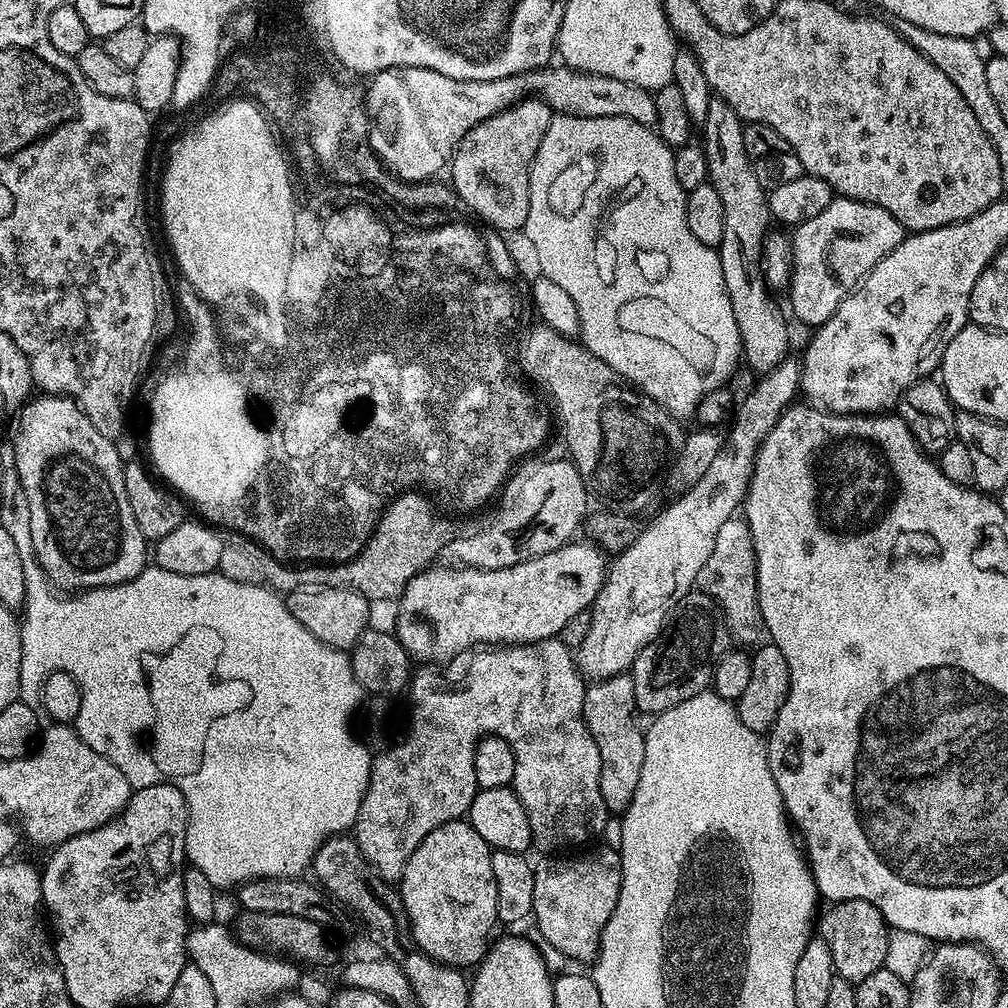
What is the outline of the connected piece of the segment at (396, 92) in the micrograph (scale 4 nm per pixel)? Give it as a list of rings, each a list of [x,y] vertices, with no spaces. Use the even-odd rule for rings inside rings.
[[[545,66],[533,72],[514,74],[510,78],[494,78],[490,82],[474,82],[473,80],[455,80],[446,78],[446,74],[438,74],[425,68],[387,68],[375,73],[366,84],[368,117],[371,120],[369,136],[371,151],[385,160],[387,171],[395,174],[405,182],[428,182],[435,172],[445,171],[451,161],[456,147],[471,128],[486,122],[486,118],[498,115],[508,108],[513,108],[521,101],[535,98],[548,104],[553,113],[563,114],[568,118],[630,118],[633,125],[652,126],[656,123],[654,110],[655,95],[649,89],[638,86],[634,82],[622,82],[620,76],[599,76],[593,72],[581,72],[567,66],[552,68]]]

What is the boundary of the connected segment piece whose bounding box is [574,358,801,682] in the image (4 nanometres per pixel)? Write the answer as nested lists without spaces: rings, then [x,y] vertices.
[[[789,358],[782,361],[781,364],[777,366],[774,370],[765,373],[748,392],[748,397],[745,400],[741,399],[739,401],[738,407],[730,421],[730,427],[727,429],[728,440],[726,439],[721,443],[720,449],[718,450],[717,456],[714,458],[714,462],[710,462],[710,466],[706,470],[706,474],[702,474],[702,478],[698,478],[698,482],[694,482],[694,486],[690,486],[686,492],[679,493],[675,497],[676,500],[673,504],[668,504],[640,533],[636,536],[636,541],[632,545],[625,547],[623,551],[615,557],[616,560],[611,561],[610,567],[607,569],[606,575],[604,577],[604,584],[600,588],[600,592],[596,596],[595,602],[591,606],[591,618],[589,632],[585,636],[585,640],[581,642],[578,651],[575,653],[574,659],[576,662],[576,667],[579,669],[582,677],[587,678],[589,681],[595,682],[597,680],[605,680],[611,676],[619,676],[621,674],[627,673],[631,669],[632,664],[636,660],[636,655],[641,652],[647,646],[647,644],[655,640],[657,636],[660,635],[660,631],[664,629],[664,625],[676,604],[680,599],[685,596],[687,592],[693,591],[698,574],[702,570],[702,566],[706,566],[706,558],[710,558],[711,552],[714,550],[714,541],[718,538],[718,526],[723,526],[724,523],[734,515],[737,515],[741,511],[742,505],[744,503],[744,497],[748,494],[748,484],[752,480],[752,471],[756,465],[756,455],[760,452],[760,447],[762,442],[770,434],[770,430],[774,430],[774,426],[778,422],[780,415],[784,413],[785,410],[797,399],[798,389],[800,386],[800,365],[801,361],[795,358]]]

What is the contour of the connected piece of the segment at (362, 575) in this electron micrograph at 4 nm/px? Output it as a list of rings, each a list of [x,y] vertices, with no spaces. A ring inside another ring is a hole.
[[[416,496],[404,497],[404,500],[400,500],[396,507],[388,512],[388,516],[385,516],[376,539],[372,540],[368,551],[364,551],[355,564],[349,564],[346,568],[303,573],[280,568],[280,565],[264,558],[264,568],[268,580],[271,581],[269,588],[277,594],[287,594],[299,588],[315,588],[320,583],[323,588],[349,588],[362,594],[368,601],[375,601],[376,588],[403,590],[419,572],[429,567],[435,561],[432,559],[436,555],[439,557],[444,547],[453,538],[461,535],[462,528],[456,524],[459,523],[453,522],[447,515],[435,510],[428,512],[424,500],[416,499]]]

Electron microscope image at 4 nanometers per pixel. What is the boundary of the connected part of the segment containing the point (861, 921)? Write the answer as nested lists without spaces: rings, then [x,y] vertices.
[[[838,900],[829,908],[832,909],[818,920],[819,939],[824,940],[826,946],[830,946],[835,975],[854,985],[860,984],[870,978],[874,970],[885,967],[890,925],[885,922],[878,906],[865,900]]]

